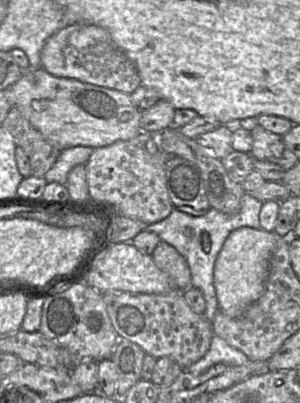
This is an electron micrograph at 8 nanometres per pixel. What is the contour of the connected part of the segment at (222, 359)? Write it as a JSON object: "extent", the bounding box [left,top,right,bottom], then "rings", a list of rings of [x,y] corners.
{"extent":[186,335,248,374],"rings":[[[213,335],[207,353],[186,370],[193,374],[199,374],[218,363],[240,366],[248,361],[248,357],[242,351],[230,346],[219,336]]]}

